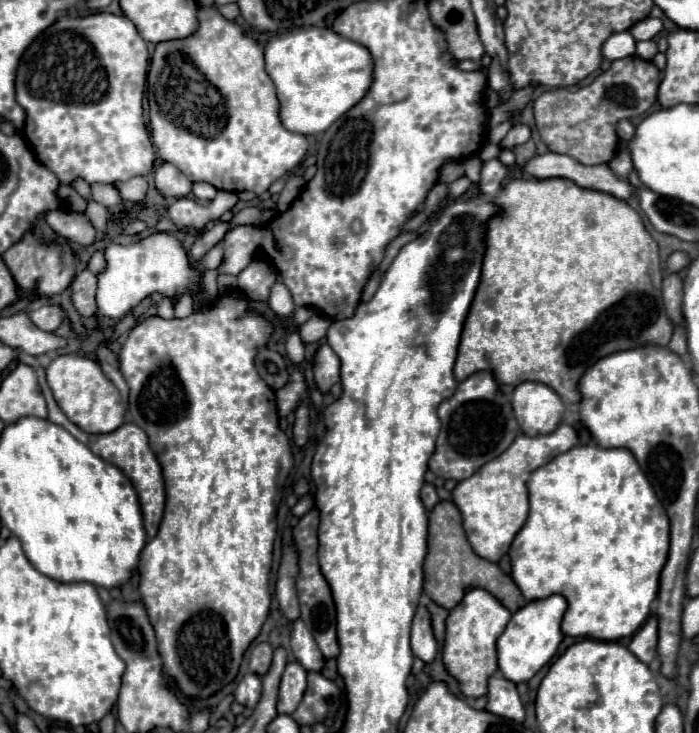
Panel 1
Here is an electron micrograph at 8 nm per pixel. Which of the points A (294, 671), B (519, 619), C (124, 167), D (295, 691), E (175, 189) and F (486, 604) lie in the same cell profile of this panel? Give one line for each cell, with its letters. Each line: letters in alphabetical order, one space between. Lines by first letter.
A D
B
C
E
F

